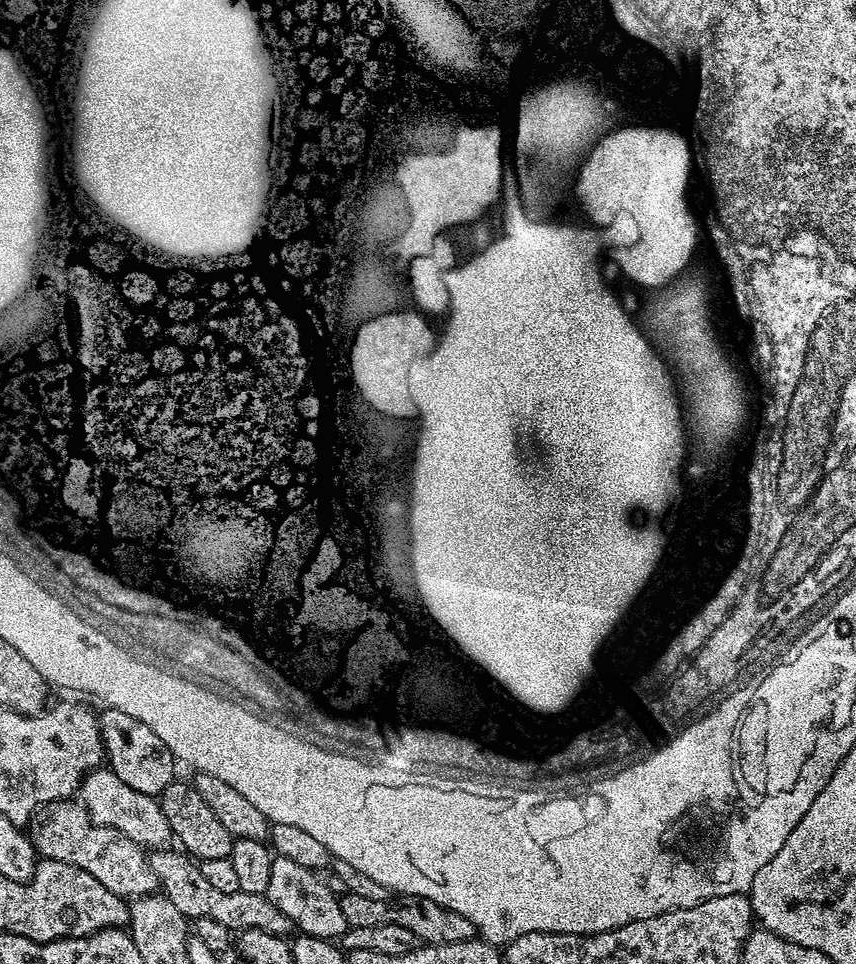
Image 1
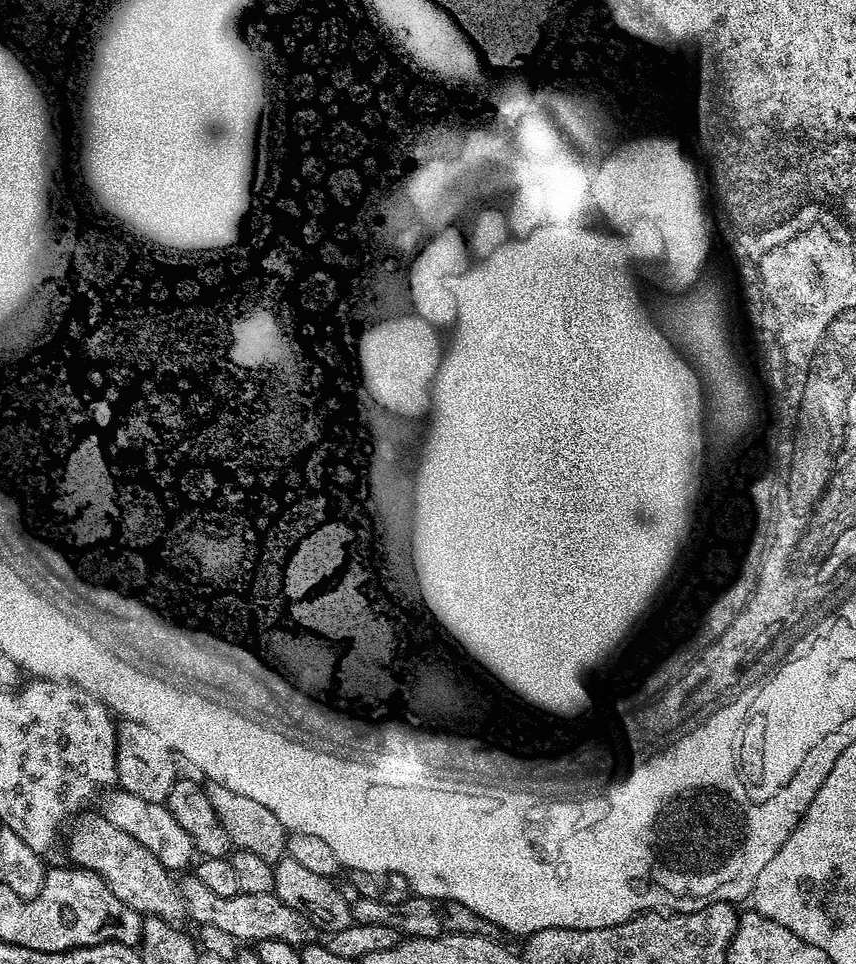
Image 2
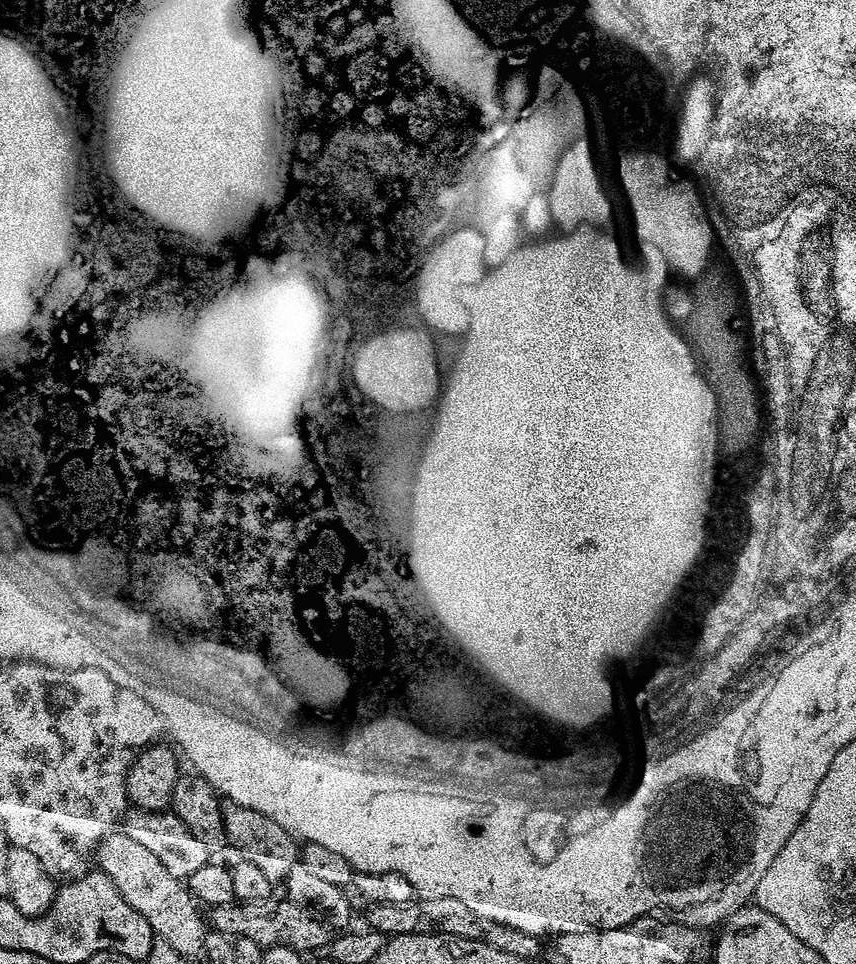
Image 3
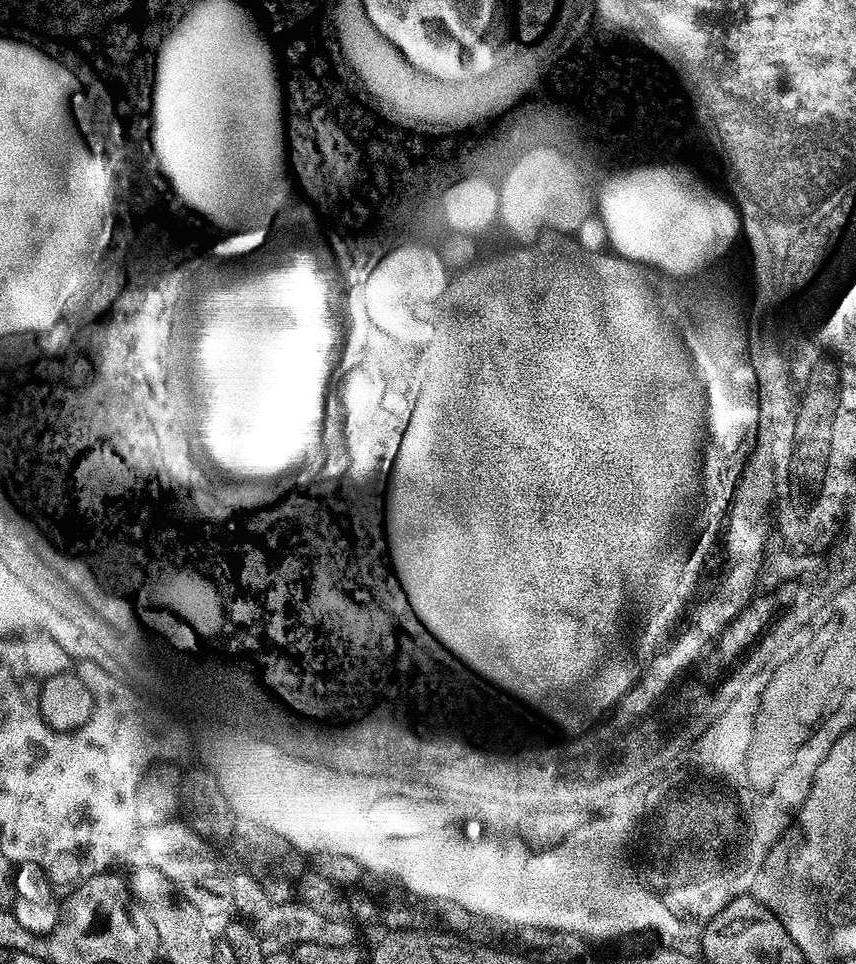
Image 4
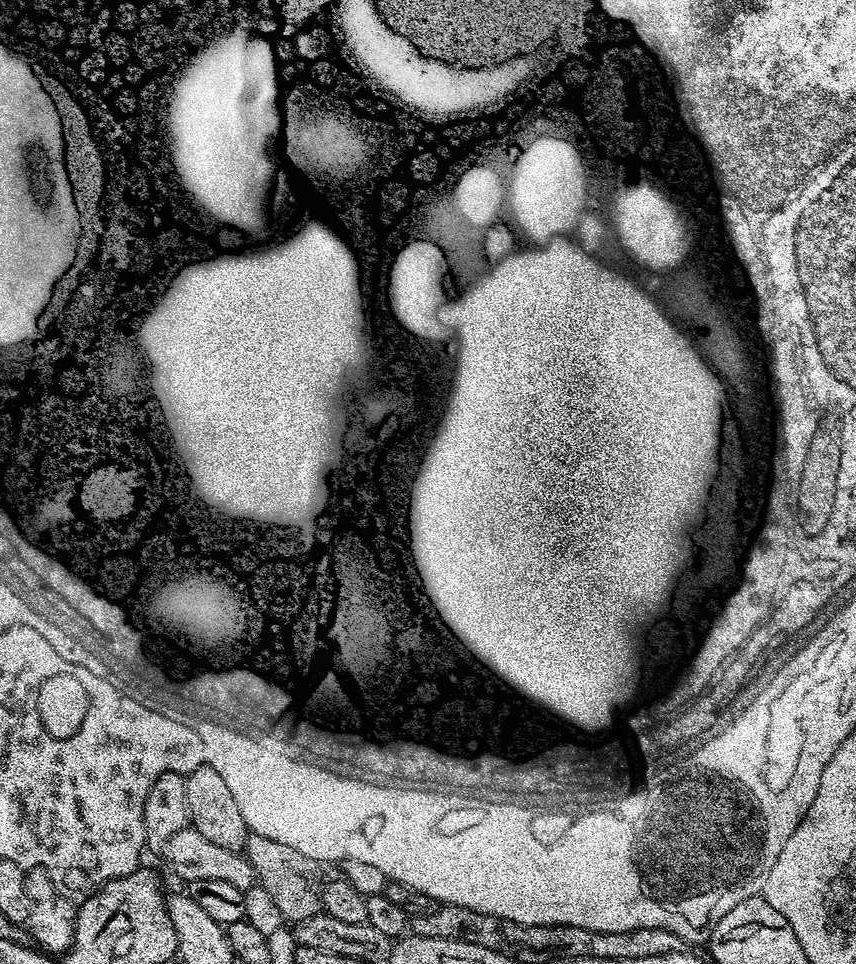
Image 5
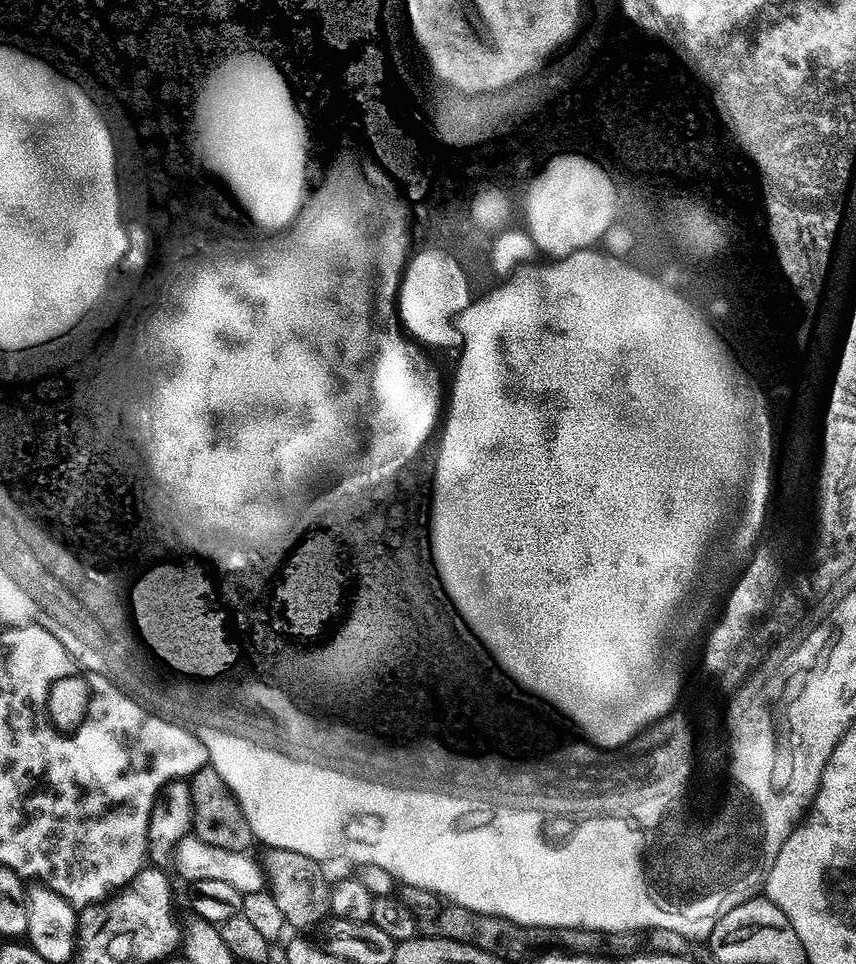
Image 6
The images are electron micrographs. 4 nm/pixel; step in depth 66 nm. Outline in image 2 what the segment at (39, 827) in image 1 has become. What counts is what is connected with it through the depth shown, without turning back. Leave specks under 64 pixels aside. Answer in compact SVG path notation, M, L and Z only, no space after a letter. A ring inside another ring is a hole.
M81 815L71 825L73 828L68 836L68 856L72 860L69 861L77 868L88 868L102 877L106 886L114 890L114 895L122 898L122 902L126 902L126 906L135 912L147 917L156 916L160 920L180 922L186 916L186 905L177 881L172 881L173 873L164 868L162 862L158 862L158 858L154 858L154 854L142 846L142 842L130 838L126 830L118 830L118 826L104 819L103 815L95 815Z

